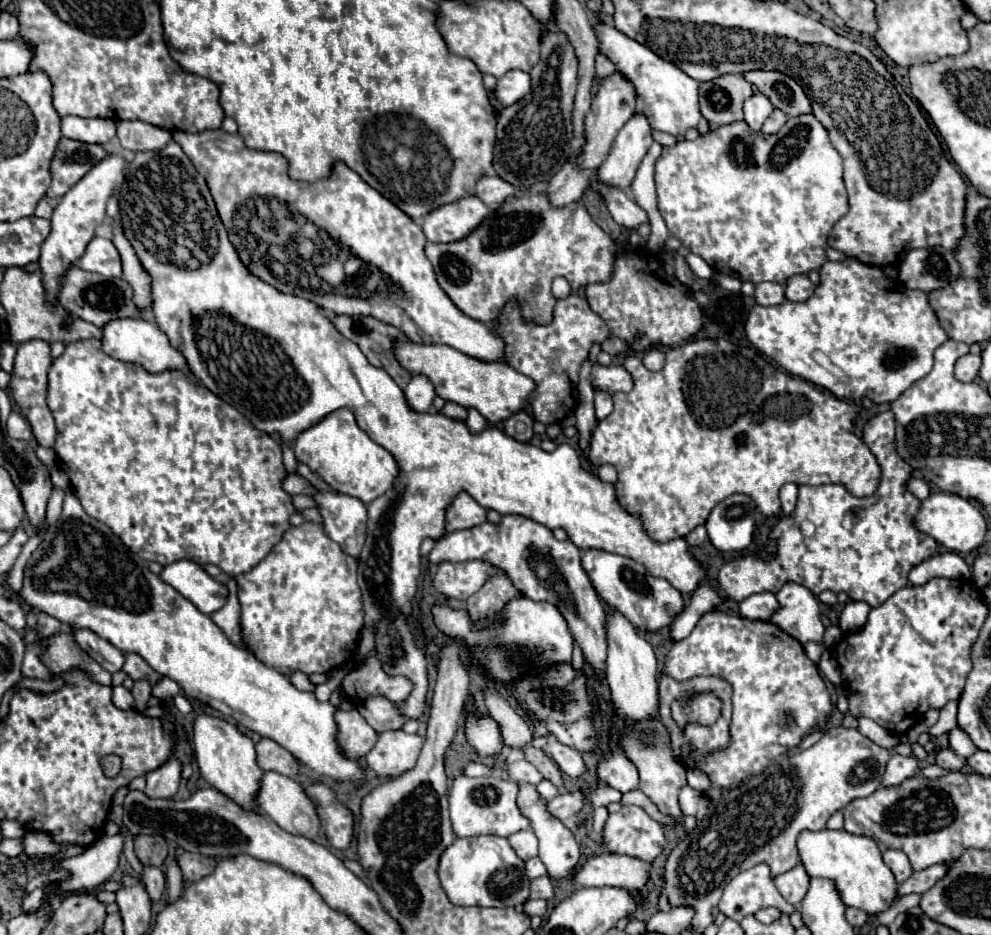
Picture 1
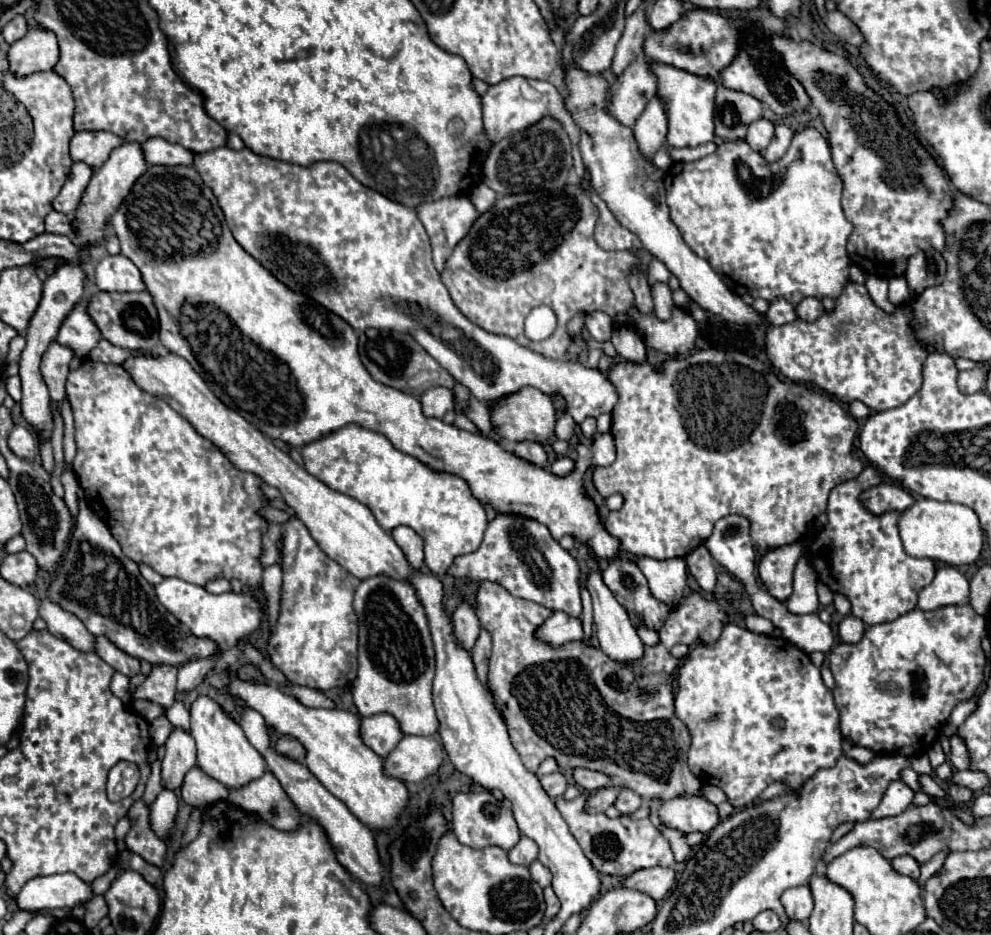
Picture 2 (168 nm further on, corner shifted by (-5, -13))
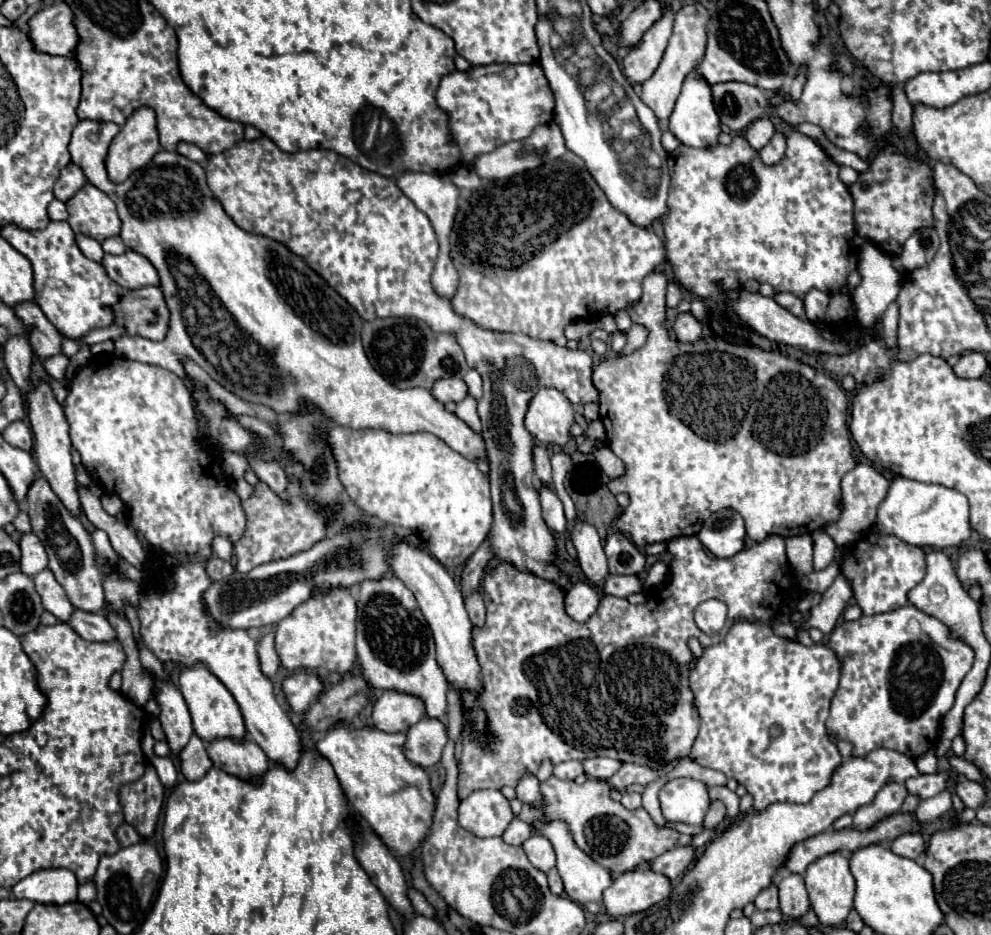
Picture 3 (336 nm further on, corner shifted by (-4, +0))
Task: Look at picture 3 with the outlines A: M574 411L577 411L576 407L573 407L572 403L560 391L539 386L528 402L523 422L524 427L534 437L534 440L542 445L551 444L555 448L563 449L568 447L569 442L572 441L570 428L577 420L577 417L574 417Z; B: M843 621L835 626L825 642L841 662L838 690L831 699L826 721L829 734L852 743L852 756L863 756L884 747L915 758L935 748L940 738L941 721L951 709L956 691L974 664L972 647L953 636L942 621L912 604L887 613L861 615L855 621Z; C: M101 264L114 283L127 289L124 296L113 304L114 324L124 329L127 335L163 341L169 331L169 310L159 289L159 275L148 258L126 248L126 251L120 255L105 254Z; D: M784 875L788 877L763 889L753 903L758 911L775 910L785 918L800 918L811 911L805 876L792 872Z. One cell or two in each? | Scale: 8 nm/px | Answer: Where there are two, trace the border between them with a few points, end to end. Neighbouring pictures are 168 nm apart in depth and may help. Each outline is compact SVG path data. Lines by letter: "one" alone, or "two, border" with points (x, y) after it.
A: one
B: one
C: two, border (158, 286), (147, 285), (127, 290)
D: two, border (776, 883), (778, 897), (778, 910)

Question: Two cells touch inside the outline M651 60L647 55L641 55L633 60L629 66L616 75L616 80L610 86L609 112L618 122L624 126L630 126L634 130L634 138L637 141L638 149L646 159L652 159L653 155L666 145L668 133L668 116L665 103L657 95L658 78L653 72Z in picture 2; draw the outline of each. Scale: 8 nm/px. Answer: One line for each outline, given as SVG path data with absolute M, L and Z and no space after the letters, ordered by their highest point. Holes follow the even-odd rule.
M641 55L616 75L610 86L609 112L624 126L633 127L645 106L657 95L658 78L651 60Z
M659 95L652 98L645 106L645 110L639 115L632 128L642 156L651 160L657 150L666 145L668 133L667 111Z

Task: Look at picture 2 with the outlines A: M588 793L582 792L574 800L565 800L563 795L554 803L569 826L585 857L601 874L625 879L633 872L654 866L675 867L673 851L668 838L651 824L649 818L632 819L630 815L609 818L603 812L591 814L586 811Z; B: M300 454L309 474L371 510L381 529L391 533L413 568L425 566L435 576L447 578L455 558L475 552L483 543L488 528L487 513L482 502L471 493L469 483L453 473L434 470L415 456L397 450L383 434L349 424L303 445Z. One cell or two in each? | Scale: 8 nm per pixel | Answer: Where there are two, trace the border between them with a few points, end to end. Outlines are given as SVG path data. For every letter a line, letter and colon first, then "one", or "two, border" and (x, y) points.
A: one
B: two, border (389, 532), (398, 525), (408, 525), (422, 540), (424, 565)

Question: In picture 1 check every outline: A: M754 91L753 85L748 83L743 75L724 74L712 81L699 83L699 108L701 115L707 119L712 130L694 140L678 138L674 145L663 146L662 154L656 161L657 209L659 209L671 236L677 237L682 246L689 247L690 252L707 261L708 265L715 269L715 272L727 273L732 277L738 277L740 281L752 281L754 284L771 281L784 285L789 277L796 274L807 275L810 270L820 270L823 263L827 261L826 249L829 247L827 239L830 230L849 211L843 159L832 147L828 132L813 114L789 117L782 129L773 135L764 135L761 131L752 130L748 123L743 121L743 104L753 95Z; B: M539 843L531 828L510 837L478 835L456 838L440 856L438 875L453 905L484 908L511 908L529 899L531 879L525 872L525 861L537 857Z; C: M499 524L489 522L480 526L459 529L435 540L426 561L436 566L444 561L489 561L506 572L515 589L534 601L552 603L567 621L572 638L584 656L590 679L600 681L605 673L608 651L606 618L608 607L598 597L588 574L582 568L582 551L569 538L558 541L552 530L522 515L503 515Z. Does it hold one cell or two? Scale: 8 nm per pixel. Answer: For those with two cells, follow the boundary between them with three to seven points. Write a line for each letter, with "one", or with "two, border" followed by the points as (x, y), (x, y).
A: two, border (742, 120), (727, 122), (712, 127)
B: two, border (507, 837), (508, 844), (524, 861)
C: one

